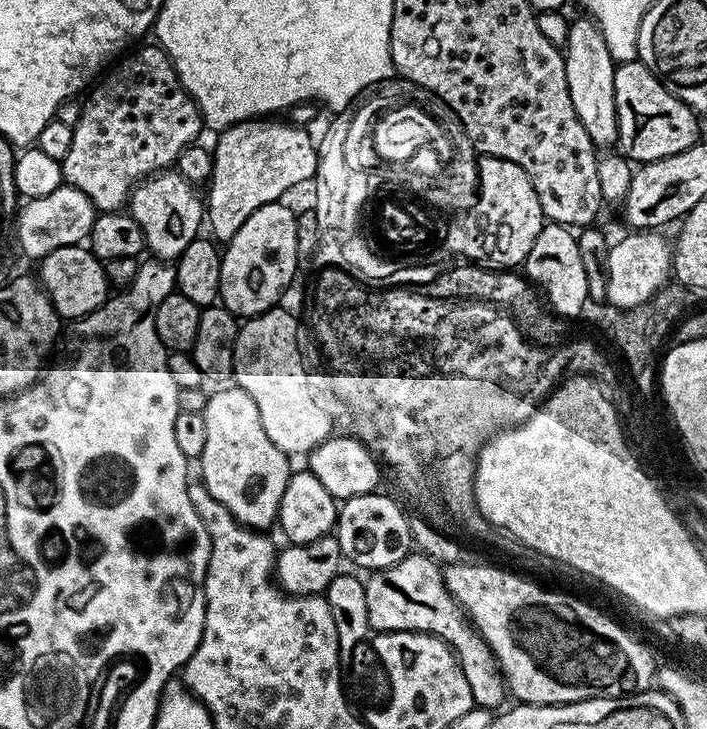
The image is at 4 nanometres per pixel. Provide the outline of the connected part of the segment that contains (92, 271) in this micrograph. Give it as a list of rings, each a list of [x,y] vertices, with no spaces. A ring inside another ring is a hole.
[[[79,244],[62,246],[39,261],[40,276],[38,283],[52,300],[56,312],[68,322],[75,322],[103,306],[109,299],[110,281],[105,265],[87,247]]]

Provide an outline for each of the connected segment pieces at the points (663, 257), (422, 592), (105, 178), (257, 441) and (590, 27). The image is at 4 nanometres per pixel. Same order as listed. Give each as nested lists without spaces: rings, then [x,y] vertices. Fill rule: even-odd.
[[[632,230],[608,249],[608,298],[616,310],[627,310],[649,300],[659,288],[669,283],[672,272],[673,245],[656,230]]]
[[[409,554],[402,562],[373,571],[369,576],[372,577],[364,580],[369,629],[373,633],[429,632],[438,637],[448,644],[462,666],[462,674],[466,674],[466,682],[470,682],[473,705],[499,709],[506,697],[506,685],[500,665],[496,663],[496,655],[472,627],[471,620],[464,615],[463,608],[445,586],[441,565],[429,556]]]
[[[151,43],[145,48],[133,47],[99,77],[98,83],[87,93],[88,101],[83,101],[78,122],[72,127],[74,142],[70,142],[70,151],[62,161],[64,184],[82,190],[97,213],[121,211],[140,181],[171,169],[180,154],[193,147],[202,133],[196,99],[182,86],[166,50],[159,43]]]
[[[229,386],[221,392],[212,392],[208,397],[203,410],[206,418],[206,450],[198,458],[200,464],[199,479],[234,514],[239,524],[245,524],[247,528],[268,530],[268,527],[277,523],[280,514],[282,494],[286,494],[286,482],[292,476],[293,465],[288,465],[289,453],[283,452],[274,442],[270,442],[266,430],[262,426],[262,418],[258,418],[258,406],[254,406],[254,398],[246,394],[240,388]]]
[[[591,18],[573,19],[568,26],[568,40],[562,47],[564,65],[566,66],[566,86],[570,86],[570,102],[574,102],[574,114],[578,114],[578,122],[586,126],[586,134],[590,134],[597,149],[608,150],[618,141],[618,110],[614,106],[614,74],[617,61],[613,60],[610,50],[606,50],[606,38],[598,30],[596,21]]]

